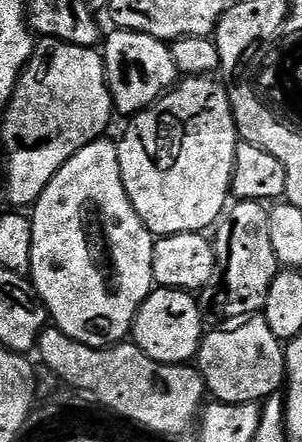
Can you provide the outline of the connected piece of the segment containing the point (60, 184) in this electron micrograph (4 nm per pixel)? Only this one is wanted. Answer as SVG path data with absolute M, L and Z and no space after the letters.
M107 137L85 145L45 185L29 215L33 229L33 257L30 280L47 306L50 322L71 339L87 347L106 349L132 334L135 314L155 287L153 249L156 236L137 217L121 181L119 149Z

